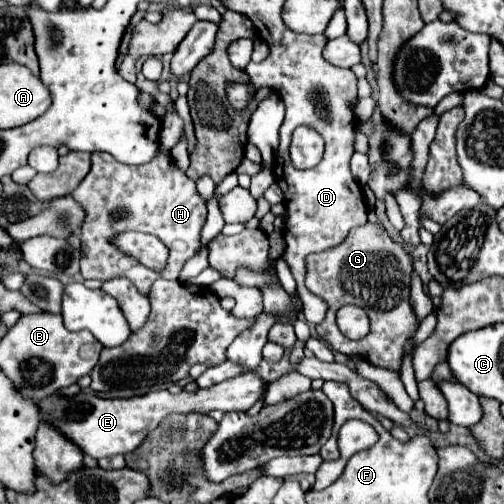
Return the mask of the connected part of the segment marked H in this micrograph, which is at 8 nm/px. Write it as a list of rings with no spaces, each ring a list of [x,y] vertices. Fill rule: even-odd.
[[[159,147],[157,157],[145,165],[125,165],[115,161],[109,153],[93,153],[91,171],[73,191],[73,197],[77,197],[87,211],[81,229],[81,275],[85,279],[109,281],[113,277],[125,277],[137,287],[139,293],[149,295],[157,277],[177,279],[183,263],[201,247],[199,233],[207,217],[207,201],[197,193],[195,181],[173,163],[171,153],[163,147]],[[123,231],[157,235],[169,249],[165,269],[151,271],[121,251],[109,251],[109,239]]]

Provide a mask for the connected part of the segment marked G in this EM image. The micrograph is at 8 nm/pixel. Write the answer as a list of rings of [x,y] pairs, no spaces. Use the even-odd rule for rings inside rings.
[[[367,223],[363,227],[355,227],[341,245],[321,253],[311,253],[309,257],[305,257],[305,263],[307,289],[323,297],[329,305],[327,317],[317,325],[319,337],[339,353],[345,353],[349,357],[361,355],[371,365],[399,371],[405,341],[415,335],[419,325],[417,315],[409,305],[409,275],[413,271],[413,265],[411,255],[405,251],[405,247],[395,243],[381,225]],[[343,305],[357,305],[365,309],[371,321],[369,335],[353,341],[339,331],[335,313]]]

